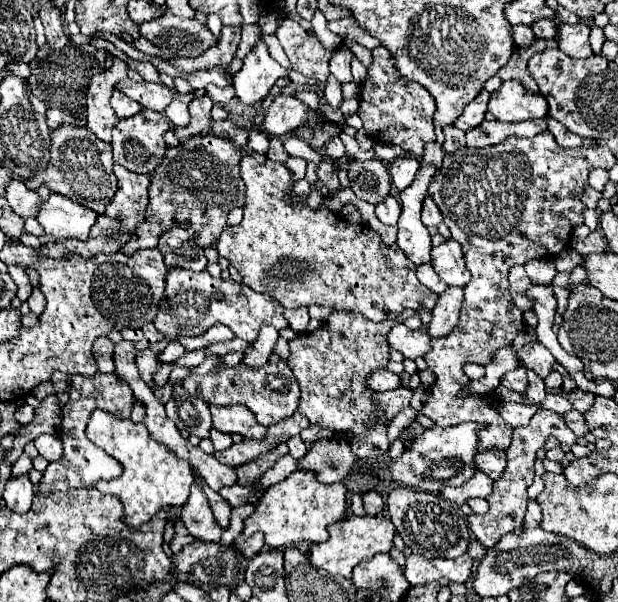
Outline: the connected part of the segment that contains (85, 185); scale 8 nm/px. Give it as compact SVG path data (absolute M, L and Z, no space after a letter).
M61 126L51 132L51 162L43 174L25 182L31 190L37 190L41 184L47 184L49 190L71 198L73 202L87 206L95 212L103 212L117 192L117 180L113 174L111 146L99 140L91 130Z

